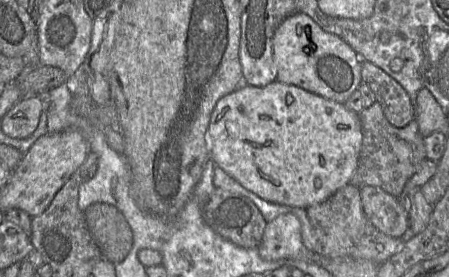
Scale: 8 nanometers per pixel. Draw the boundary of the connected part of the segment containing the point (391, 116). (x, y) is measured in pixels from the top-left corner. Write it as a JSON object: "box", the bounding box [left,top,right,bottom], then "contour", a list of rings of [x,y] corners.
{"box":[361,60,415,127],"contour":[[[361,60],[361,80],[366,82],[380,103],[386,119],[404,127],[415,118],[415,107],[405,89],[370,61]]]}

